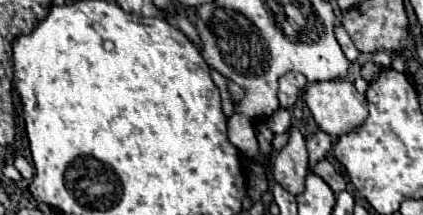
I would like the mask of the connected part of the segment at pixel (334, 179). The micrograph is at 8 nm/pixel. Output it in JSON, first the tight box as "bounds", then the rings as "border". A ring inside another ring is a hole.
{"bounds":[313,159,345,193],"border":[[[323,159],[321,163],[317,163],[313,171],[315,171],[335,193],[339,193],[339,191],[345,189],[345,179],[333,169],[333,165],[331,165],[327,159]]]}

